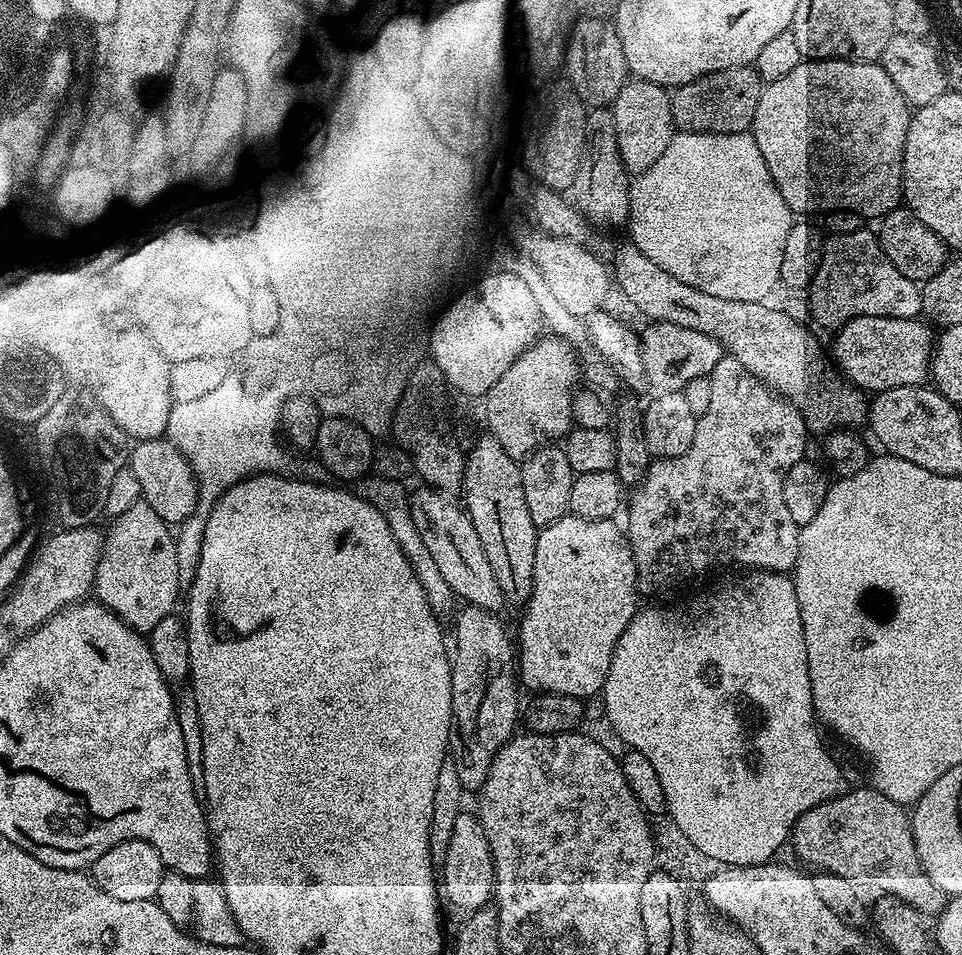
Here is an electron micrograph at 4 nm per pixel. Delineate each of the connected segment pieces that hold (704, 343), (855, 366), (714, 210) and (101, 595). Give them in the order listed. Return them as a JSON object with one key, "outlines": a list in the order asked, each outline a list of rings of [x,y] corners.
{"outlines":[[[[652,322],[647,325],[648,329],[643,329],[642,343],[644,345],[644,365],[648,375],[648,383],[657,393],[683,392],[684,387],[694,378],[699,376],[711,377],[714,366],[718,366],[722,355],[722,345],[710,334],[702,334],[698,330],[686,330],[686,326],[677,324],[665,324],[663,322]]],[[[859,316],[837,331],[840,333],[836,336],[835,363],[851,383],[872,394],[892,387],[923,385],[932,367],[934,332],[931,330],[920,318]]],[[[751,131],[738,134],[684,133],[647,172],[644,205],[635,217],[634,243],[644,255],[682,282],[734,302],[764,302],[781,283],[782,254],[794,223],[792,207],[780,193],[760,143]]],[[[137,502],[132,504],[112,524],[108,532],[108,540],[103,541],[100,562],[96,571],[96,587],[94,596],[104,607],[109,608],[124,624],[141,634],[151,634],[158,622],[177,611],[176,599],[182,596],[182,581],[178,570],[178,554],[176,553],[176,536],[173,529],[149,504]]]]}

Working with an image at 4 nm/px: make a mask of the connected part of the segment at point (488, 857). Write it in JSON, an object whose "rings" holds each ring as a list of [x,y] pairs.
{"rings":[[[462,814],[454,822],[453,834],[450,835],[449,849],[442,863],[443,897],[464,914],[477,912],[479,908],[493,903],[496,890],[496,871],[492,861],[492,851],[486,842],[486,834],[482,830],[479,819],[475,815]]]}

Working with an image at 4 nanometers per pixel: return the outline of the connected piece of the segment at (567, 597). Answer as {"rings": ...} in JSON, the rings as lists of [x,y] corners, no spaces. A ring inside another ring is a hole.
{"rings":[[[571,514],[554,522],[550,526],[539,529],[536,538],[536,553],[534,554],[534,578],[532,579],[532,597],[528,600],[523,609],[524,617],[520,620],[520,652],[518,648],[518,680],[521,685],[528,688],[540,688],[541,693],[554,696],[578,696],[589,698],[601,691],[606,682],[606,674],[610,670],[612,655],[616,649],[618,638],[626,630],[626,626],[631,622],[632,617],[638,611],[638,585],[636,582],[636,567],[632,557],[632,547],[628,545],[628,537],[625,529],[616,525],[615,519],[611,520],[583,520]]]}

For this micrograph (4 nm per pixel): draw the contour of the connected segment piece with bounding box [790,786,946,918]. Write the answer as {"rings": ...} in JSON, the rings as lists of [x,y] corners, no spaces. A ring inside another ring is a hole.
{"rings":[[[871,786],[847,792],[824,800],[796,820],[792,828],[790,844],[793,844],[801,862],[809,864],[821,873],[848,879],[850,883],[856,885],[857,889],[873,888],[873,893],[892,895],[908,903],[925,918],[939,916],[945,906],[946,897],[942,890],[938,890],[930,882],[930,878],[925,875],[924,868],[920,865],[920,859],[913,844],[911,821],[903,805],[894,803],[892,799],[886,798]]]}

